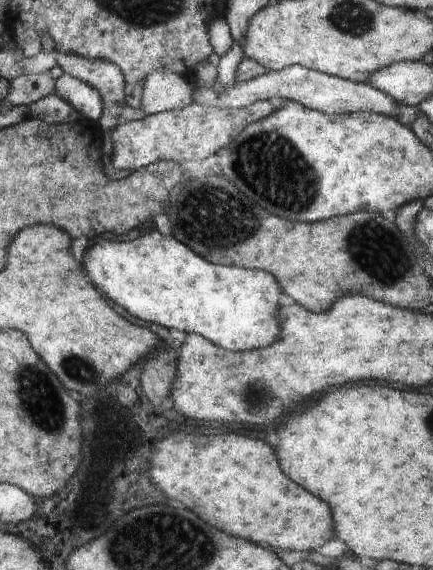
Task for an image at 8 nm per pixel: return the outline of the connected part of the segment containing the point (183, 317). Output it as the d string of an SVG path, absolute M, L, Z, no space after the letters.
M153 228L141 233L144 236L128 242L104 238L104 242L84 252L83 268L87 275L94 278L96 288L100 288L106 296L116 300L132 316L156 322L166 328L176 328L180 332L196 332L223 349L244 352L254 348L266 348L278 340L278 300L282 296L282 288L272 274L236 266L216 266L208 260L202 260L182 242L166 238Z

